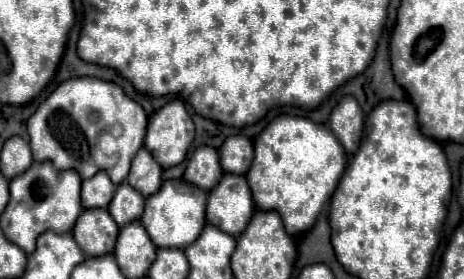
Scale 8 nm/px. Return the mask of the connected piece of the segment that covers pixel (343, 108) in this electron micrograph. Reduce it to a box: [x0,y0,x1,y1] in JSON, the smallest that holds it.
[329,96,363,154]

